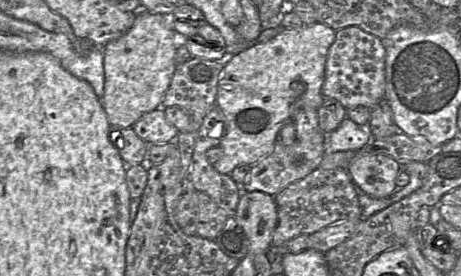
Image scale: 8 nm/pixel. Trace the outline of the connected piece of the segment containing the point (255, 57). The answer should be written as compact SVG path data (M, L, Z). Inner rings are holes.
M316 22L311 25L303 25L297 28L287 28L281 29L280 33L264 43L254 43L253 45L249 46L245 50L241 51L240 53L234 55L223 67L220 78L218 81L218 88L217 88L217 96L216 96L216 104L224 114L226 118L226 135L221 140L219 146L223 150L222 157L213 164L213 167L221 174L230 174L235 167L248 164L254 165L260 160L269 156L275 147L277 142L277 135L280 129L290 123L294 122L295 116L302 108L314 108L318 110L323 103L324 96L322 93L322 86L324 83L325 77L325 66L328 56L328 51L330 46L335 40L336 31L329 27L326 24Z

